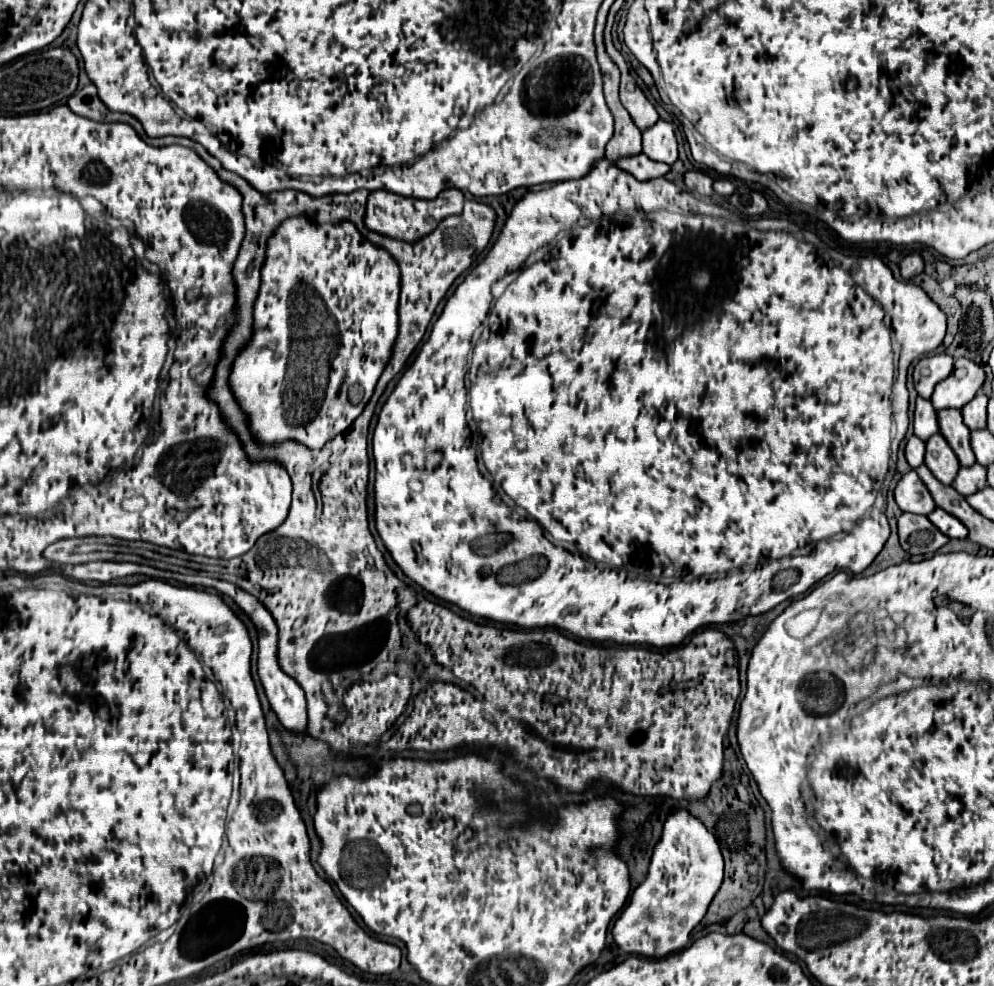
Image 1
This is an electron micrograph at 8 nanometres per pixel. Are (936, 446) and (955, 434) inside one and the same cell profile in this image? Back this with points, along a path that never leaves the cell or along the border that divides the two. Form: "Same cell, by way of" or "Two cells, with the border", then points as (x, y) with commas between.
Two cells, with the border (939, 433), (944, 436), (952, 447), (954, 454), (956, 454), (960, 461), (961, 467)

